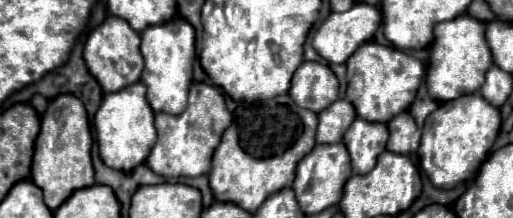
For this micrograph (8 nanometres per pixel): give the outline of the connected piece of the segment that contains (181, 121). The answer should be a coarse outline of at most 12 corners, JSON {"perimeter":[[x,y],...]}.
{"perimeter":[[193,83],[187,109],[157,113],[147,167],[199,177],[231,125],[223,91]]}

